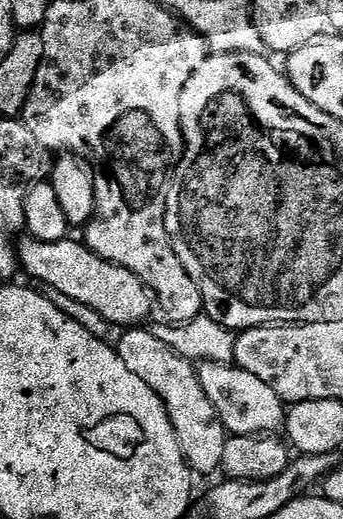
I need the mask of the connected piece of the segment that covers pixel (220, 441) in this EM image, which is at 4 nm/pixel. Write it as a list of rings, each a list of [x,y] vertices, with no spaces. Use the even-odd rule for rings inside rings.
[[[129,328],[122,334],[125,335],[122,336],[121,343],[116,343],[116,352],[123,360],[123,364],[127,364],[127,368],[131,368],[131,372],[135,372],[135,376],[139,376],[139,380],[143,380],[143,384],[147,384],[147,388],[151,388],[159,396],[159,400],[165,406],[165,411],[169,413],[169,419],[177,434],[181,451],[185,453],[185,459],[189,461],[190,470],[197,476],[209,474],[212,470],[220,471],[227,431],[219,420],[211,400],[207,400],[207,392],[203,392],[203,384],[197,375],[197,366],[174,352],[167,344],[163,344],[162,340],[157,340],[148,329]]]

